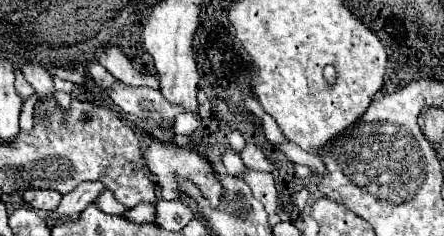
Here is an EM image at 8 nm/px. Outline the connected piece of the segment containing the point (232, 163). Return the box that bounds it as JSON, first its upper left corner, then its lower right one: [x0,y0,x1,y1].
[223,147,245,175]

